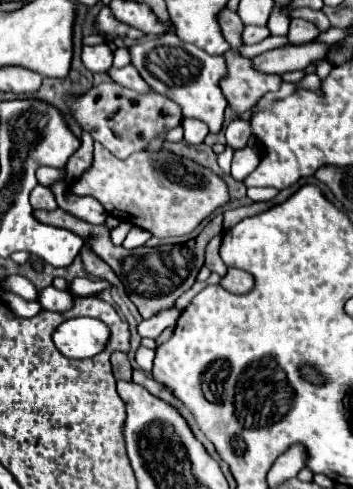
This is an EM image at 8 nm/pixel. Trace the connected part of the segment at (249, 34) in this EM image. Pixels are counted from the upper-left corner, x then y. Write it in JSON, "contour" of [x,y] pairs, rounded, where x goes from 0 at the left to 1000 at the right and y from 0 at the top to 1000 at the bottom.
{"contour":[[[705,51],[705,55],[694,55],[688,67],[683,67],[683,84],[688,84],[688,92],[717,92],[717,88],[745,84],[745,80],[762,76],[762,72],[768,72],[768,67],[762,67],[756,55],[722,55],[722,51]]]}

